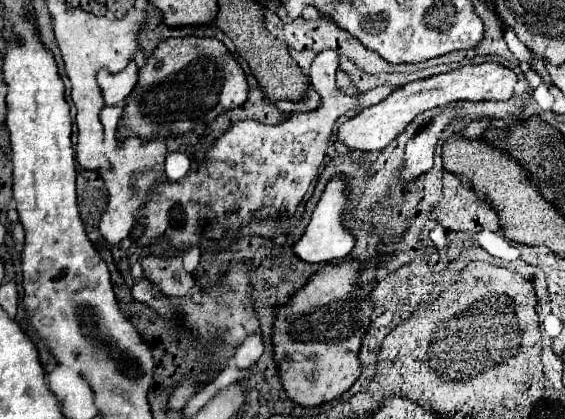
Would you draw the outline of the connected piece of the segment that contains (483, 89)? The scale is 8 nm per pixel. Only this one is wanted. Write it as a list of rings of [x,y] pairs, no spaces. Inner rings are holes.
[[[484,62],[484,64],[468,64],[458,70],[430,76],[424,80],[408,82],[400,88],[396,88],[390,96],[386,96],[382,102],[362,110],[354,118],[348,118],[336,132],[338,140],[346,144],[350,150],[384,150],[420,112],[430,110],[434,106],[444,106],[448,102],[456,100],[492,100],[492,102],[504,102],[514,96],[514,86],[518,82],[518,74],[502,66],[498,62]]]

